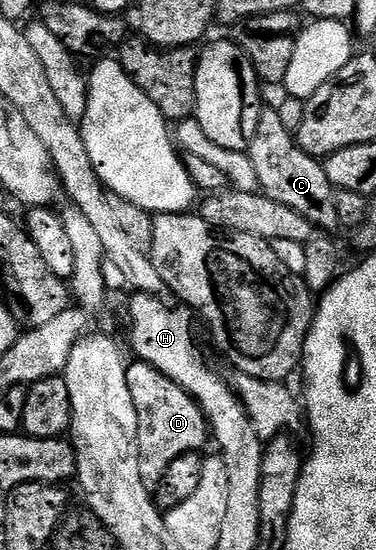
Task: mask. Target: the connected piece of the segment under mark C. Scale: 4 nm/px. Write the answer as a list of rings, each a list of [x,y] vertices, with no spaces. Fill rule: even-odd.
[[[261,109],[258,132],[254,136],[252,143],[249,144],[246,153],[249,160],[254,164],[254,172],[258,172],[260,190],[265,196],[270,200],[278,200],[278,204],[286,204],[286,208],[294,208],[294,212],[302,212],[302,216],[306,216],[306,220],[310,220],[313,227],[319,228],[321,231],[332,232],[328,230],[339,231],[341,229],[340,221],[338,220],[338,208],[336,207],[336,199],[334,197],[334,187],[326,176],[321,159],[311,158],[296,143],[295,133],[287,130],[282,125],[282,116],[279,109]]]

